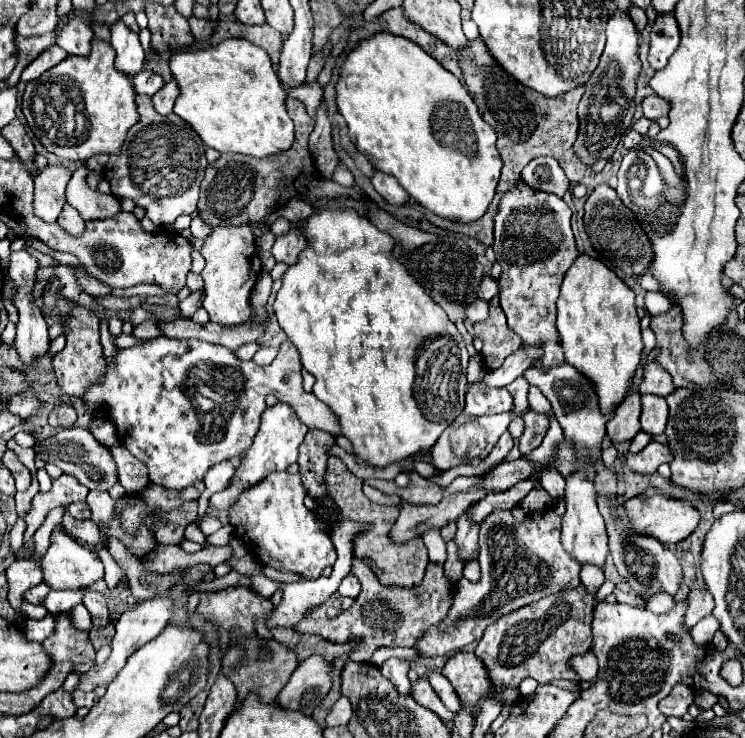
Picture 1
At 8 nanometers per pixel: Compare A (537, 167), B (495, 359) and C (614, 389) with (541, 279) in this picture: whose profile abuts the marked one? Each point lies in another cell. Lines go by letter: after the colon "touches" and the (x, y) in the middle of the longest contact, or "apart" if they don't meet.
A: touches (540, 191)
B: touches (507, 322)
C: touches (556, 310)

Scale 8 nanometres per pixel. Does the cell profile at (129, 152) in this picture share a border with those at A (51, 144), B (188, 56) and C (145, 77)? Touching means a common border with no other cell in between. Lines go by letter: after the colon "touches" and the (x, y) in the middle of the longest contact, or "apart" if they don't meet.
A: touches (130, 127)
B: touches (191, 127)
C: touches (145, 95)

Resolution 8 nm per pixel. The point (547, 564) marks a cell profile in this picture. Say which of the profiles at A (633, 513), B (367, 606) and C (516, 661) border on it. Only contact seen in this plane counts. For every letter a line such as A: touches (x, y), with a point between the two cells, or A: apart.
A: apart
B: touches (438, 621)
C: touches (525, 605)

